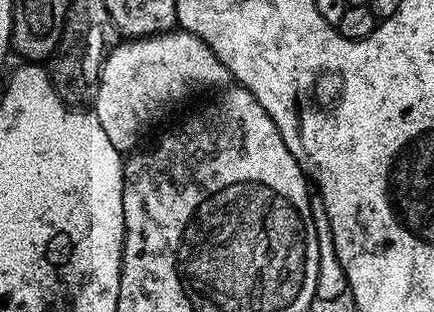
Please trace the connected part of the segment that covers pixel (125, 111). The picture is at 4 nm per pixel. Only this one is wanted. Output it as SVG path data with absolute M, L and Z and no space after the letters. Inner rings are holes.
M173 30L162 32L158 36L128 38L120 43L104 58L94 111L98 122L102 122L102 130L106 130L106 138L110 138L112 145L122 154L131 153L141 143L140 131L150 127L167 108L182 103L187 96L192 96L195 92L204 92L207 88L220 90L229 83L228 68L222 66L214 50L210 50L210 46L192 32Z

